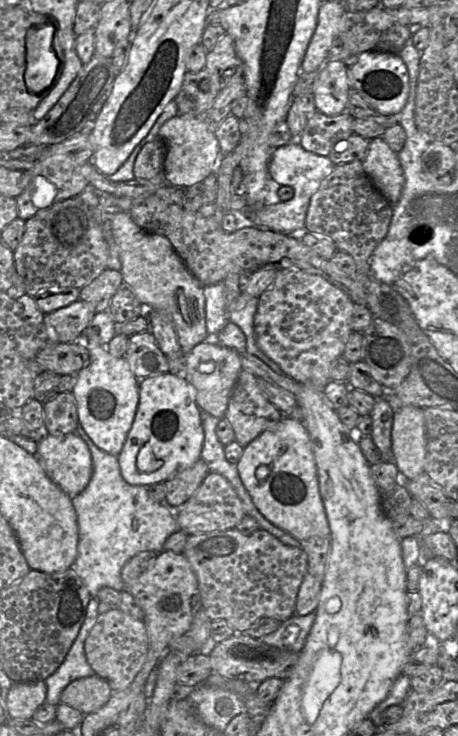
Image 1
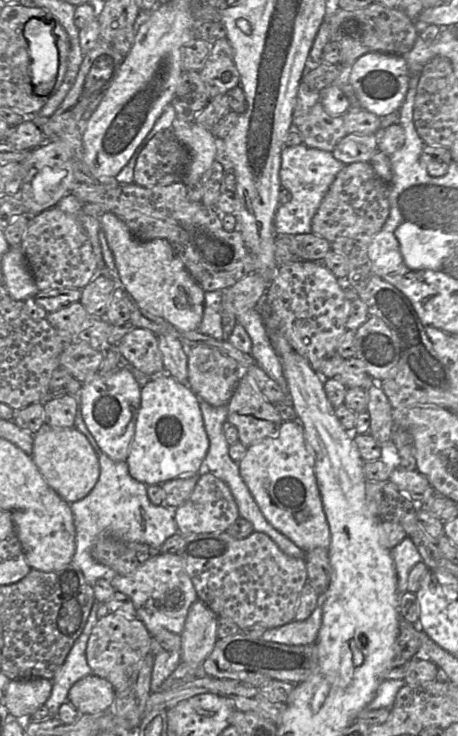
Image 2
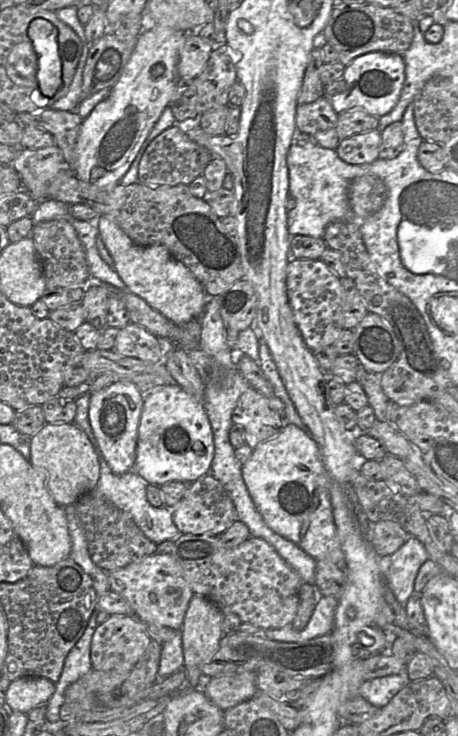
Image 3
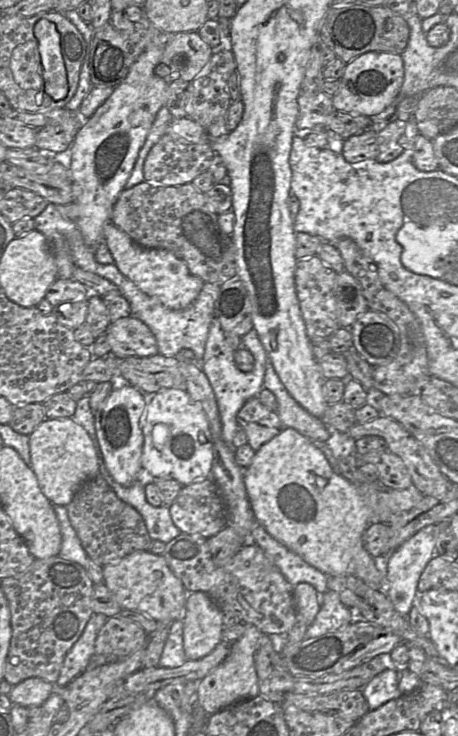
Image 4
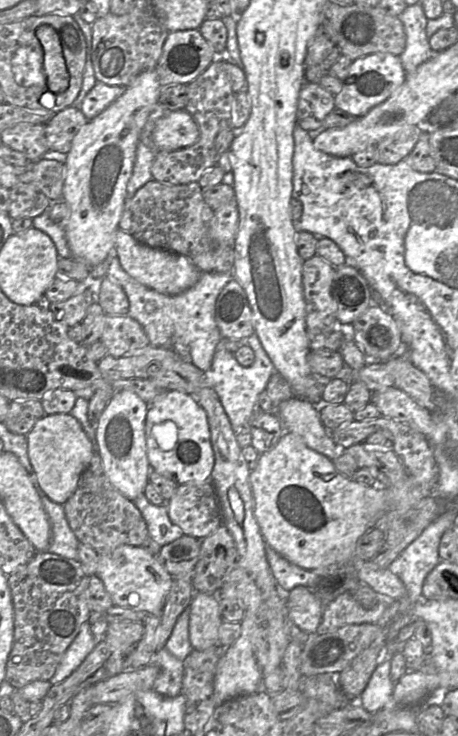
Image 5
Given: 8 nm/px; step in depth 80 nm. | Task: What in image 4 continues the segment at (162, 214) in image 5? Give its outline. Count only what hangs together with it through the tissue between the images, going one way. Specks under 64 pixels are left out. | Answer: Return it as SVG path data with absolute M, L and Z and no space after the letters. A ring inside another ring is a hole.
M144 181L125 188L113 206L111 221L141 247L174 253L204 282L223 285L237 278L236 247L232 236L221 229L208 198L192 183L173 187Z

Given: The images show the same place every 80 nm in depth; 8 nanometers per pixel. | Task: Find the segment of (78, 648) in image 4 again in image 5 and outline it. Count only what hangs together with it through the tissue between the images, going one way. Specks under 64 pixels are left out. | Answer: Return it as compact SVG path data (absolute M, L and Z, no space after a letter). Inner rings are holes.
M85 622L80 632L64 653L56 672L49 682L53 685L63 682L68 678L86 659L99 643L92 632L92 624Z

